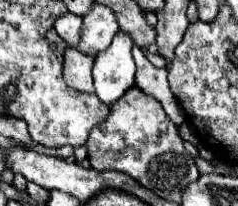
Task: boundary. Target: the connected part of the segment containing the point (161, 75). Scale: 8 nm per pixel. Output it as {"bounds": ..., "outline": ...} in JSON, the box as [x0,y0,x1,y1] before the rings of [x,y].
{"bounds":[133,44,185,126],"outline":[[[133,44],[133,58],[137,64],[137,76],[135,76],[135,84],[147,92],[149,96],[153,96],[155,100],[161,102],[163,110],[167,112],[169,118],[173,118],[173,122],[179,126],[185,122],[185,114],[181,110],[181,106],[177,104],[173,92],[169,90],[167,84],[167,70],[165,68],[155,68],[143,54],[143,50],[139,50],[137,44]]]}

